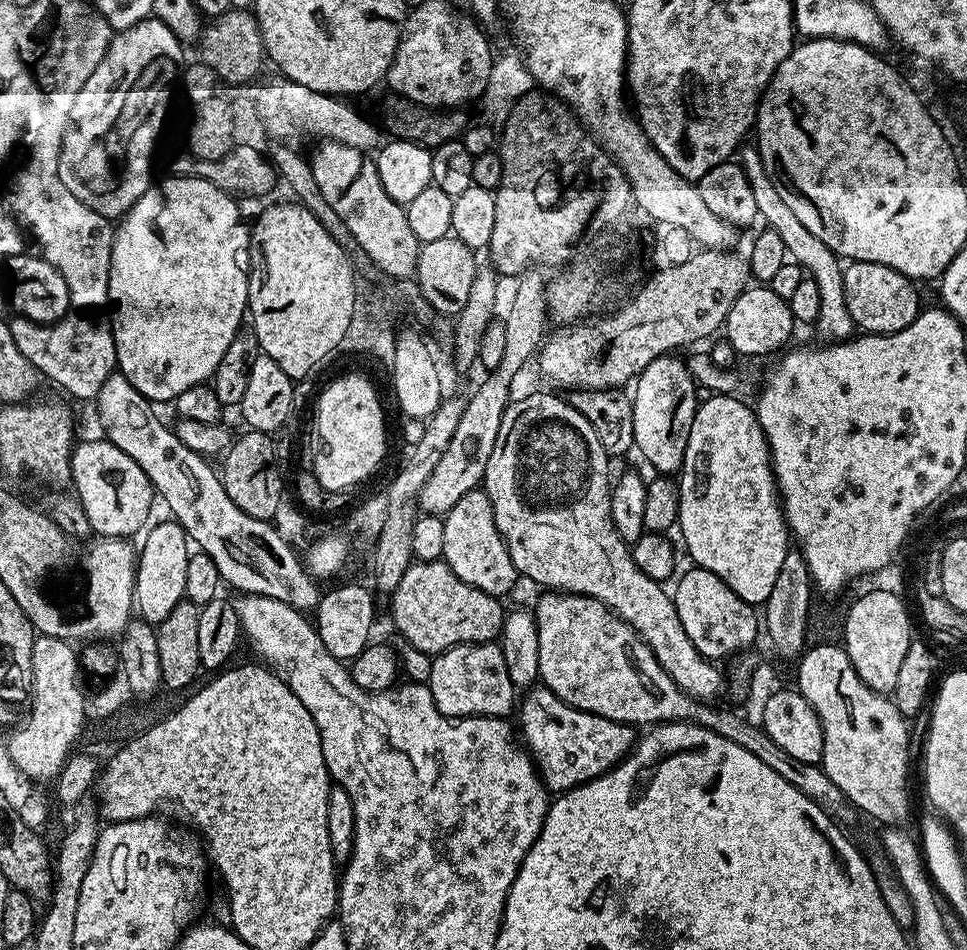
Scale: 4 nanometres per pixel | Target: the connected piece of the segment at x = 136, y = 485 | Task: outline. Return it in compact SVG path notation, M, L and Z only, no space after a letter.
M98 438L84 440L81 444L79 441L73 447L71 462L71 487L80 499L82 510L86 510L86 518L90 518L90 526L96 536L132 538L136 531L139 533L149 523L152 498L154 500L153 487L130 454L123 453L108 439Z

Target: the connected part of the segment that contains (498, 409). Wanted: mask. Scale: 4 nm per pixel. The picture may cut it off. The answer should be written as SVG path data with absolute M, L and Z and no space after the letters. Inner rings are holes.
M529 270L515 281L516 293L514 293L512 296L512 305L509 306L508 313L506 313L505 316L502 316L506 334L505 356L502 358L500 364L497 365L496 368L491 369L491 371L487 373L486 376L488 377L481 382L480 389L478 389L472 397L470 395L467 397L464 409L462 410L462 422L458 422L458 430L454 430L454 438L450 438L450 446L446 446L446 454L442 454L442 458L438 462L438 466L434 466L434 474L430 474L430 478L426 478L426 484L422 486L422 490L420 491L418 497L418 508L421 513L431 514L433 517L443 517L448 511L451 510L452 507L455 506L455 504L458 502L458 498L462 498L462 494L470 494L471 492L477 491L477 489L481 487L484 475L486 474L486 462L490 462L490 454L494 454L494 442L498 438L498 426L502 426L502 414L508 409L510 403L510 395L508 396L508 391L510 391L512 388L512 379L519 374L520 367L523 366L524 360L530 359L531 356L533 359L533 357L537 355L538 349L540 345L543 344L544 337L546 335L546 327L544 328L544 316L546 317L546 280L543 280L538 273L539 271Z

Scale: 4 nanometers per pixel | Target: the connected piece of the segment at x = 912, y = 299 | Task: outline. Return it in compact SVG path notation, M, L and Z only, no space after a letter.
M853 260L843 265L842 290L846 294L846 310L850 310L850 318L857 329L868 334L897 332L922 311L920 296L916 293L917 285L885 264L878 262L862 262Z

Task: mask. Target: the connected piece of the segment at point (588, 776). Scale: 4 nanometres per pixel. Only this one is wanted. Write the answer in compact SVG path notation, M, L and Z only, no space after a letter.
M543 686L529 687L523 696L518 704L518 736L528 755L532 757L532 762L540 773L540 781L549 793L559 794L568 792L571 788L586 786L594 777L608 772L620 763L632 751L638 739L637 729L633 725L578 710L562 702L558 694Z

